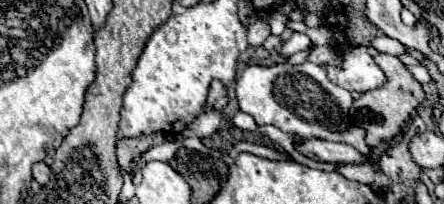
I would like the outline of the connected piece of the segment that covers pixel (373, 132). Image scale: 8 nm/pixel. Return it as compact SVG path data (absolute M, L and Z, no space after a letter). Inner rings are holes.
M376 54L376 64L380 66L380 70L384 70L388 82L384 82L384 86L376 88L376 90L368 90L364 92L358 100L352 102L352 114L348 114L350 122L354 126L360 126L366 130L366 144L368 146L378 146L380 140L392 138L396 136L408 122L410 114L422 104L424 100L424 90L422 86L410 76L410 72L404 68L404 64L390 54Z

